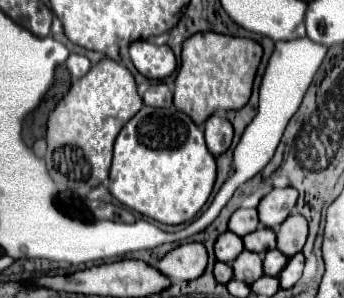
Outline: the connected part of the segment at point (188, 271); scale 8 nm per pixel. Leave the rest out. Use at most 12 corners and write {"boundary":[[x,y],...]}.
{"boundary":[[189,242],[167,252],[155,268],[175,280],[195,280],[207,250]]}

